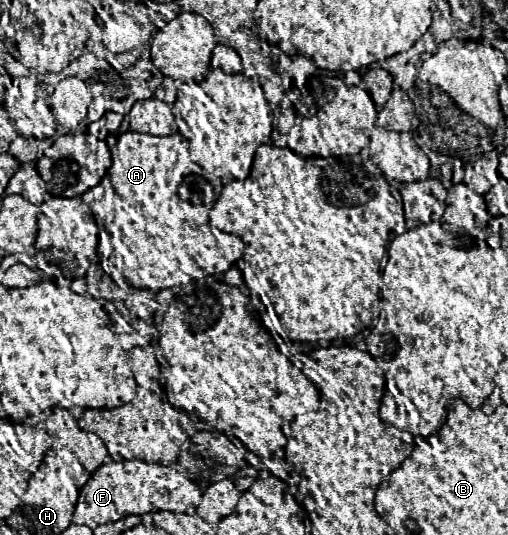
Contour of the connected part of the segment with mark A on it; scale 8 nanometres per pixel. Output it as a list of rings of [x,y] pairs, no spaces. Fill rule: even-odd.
[[[128,130],[110,148],[110,162],[110,172],[82,194],[82,202],[98,224],[100,266],[120,288],[160,292],[216,272],[226,272],[242,258],[246,244],[238,236],[218,232],[208,224],[208,212],[222,190],[220,178],[190,160],[188,142],[180,134],[152,136]]]

